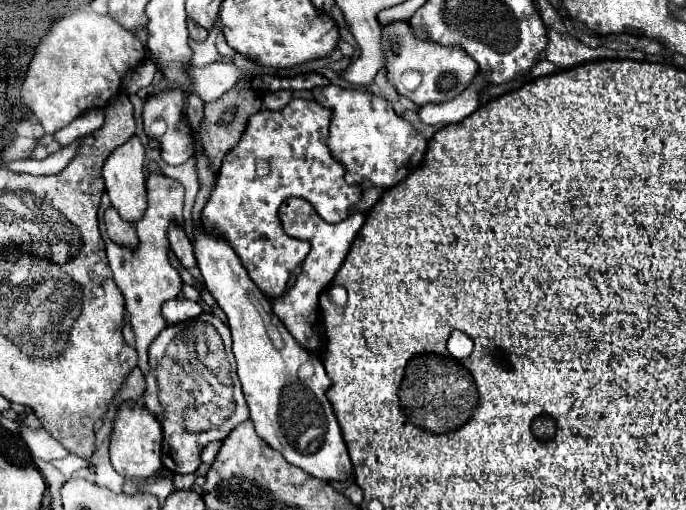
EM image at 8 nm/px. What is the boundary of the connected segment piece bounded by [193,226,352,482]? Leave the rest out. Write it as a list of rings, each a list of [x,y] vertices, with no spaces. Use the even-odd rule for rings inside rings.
[[[200,226],[194,228],[193,245],[205,288],[228,316],[228,326],[230,326],[232,338],[234,338],[234,356],[236,356],[236,364],[238,364],[238,378],[242,382],[242,392],[244,392],[244,398],[250,406],[250,418],[256,426],[258,436],[264,438],[270,444],[270,448],[278,450],[290,464],[302,468],[304,472],[308,472],[314,478],[328,480],[328,482],[350,478],[352,476],[352,462],[350,462],[346,444],[342,440],[342,432],[340,432],[336,414],[332,410],[332,404],[326,398],[326,392],[328,392],[332,382],[330,382],[320,358],[312,356],[310,352],[300,348],[300,344],[296,344],[292,334],[284,328],[284,324],[280,324],[278,316],[274,316],[270,300],[250,280],[240,258],[236,256],[236,252],[230,248],[230,244],[222,236],[208,234],[206,228]],[[306,362],[312,362],[314,372],[306,378],[300,378],[300,374],[298,374],[300,366]]]

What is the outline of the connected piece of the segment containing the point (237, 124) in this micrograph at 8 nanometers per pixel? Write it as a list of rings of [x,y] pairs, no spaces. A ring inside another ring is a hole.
[[[232,88],[230,92],[226,92],[216,102],[208,102],[204,106],[204,120],[200,124],[198,136],[200,136],[200,142],[204,146],[204,154],[210,158],[210,164],[212,164],[214,172],[220,170],[224,156],[240,142],[242,132],[248,124],[248,118],[252,114],[256,114],[258,110],[262,110],[262,98],[252,88],[246,88],[246,90]]]

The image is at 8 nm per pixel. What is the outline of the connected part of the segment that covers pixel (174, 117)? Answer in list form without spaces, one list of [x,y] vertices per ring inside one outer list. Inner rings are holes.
[[[166,90],[162,94],[152,96],[146,102],[142,116],[144,116],[144,130],[146,130],[148,138],[154,138],[160,142],[162,160],[166,164],[178,166],[178,164],[184,164],[188,158],[192,158],[194,142],[192,142],[190,126],[184,118],[184,92],[182,90]]]

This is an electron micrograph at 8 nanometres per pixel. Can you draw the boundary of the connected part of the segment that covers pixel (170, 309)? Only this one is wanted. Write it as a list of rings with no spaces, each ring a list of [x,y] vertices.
[[[174,298],[162,306],[162,314],[164,314],[168,324],[176,324],[176,322],[184,322],[188,318],[196,318],[202,312],[204,312],[202,306],[198,302],[188,300],[188,298]]]

